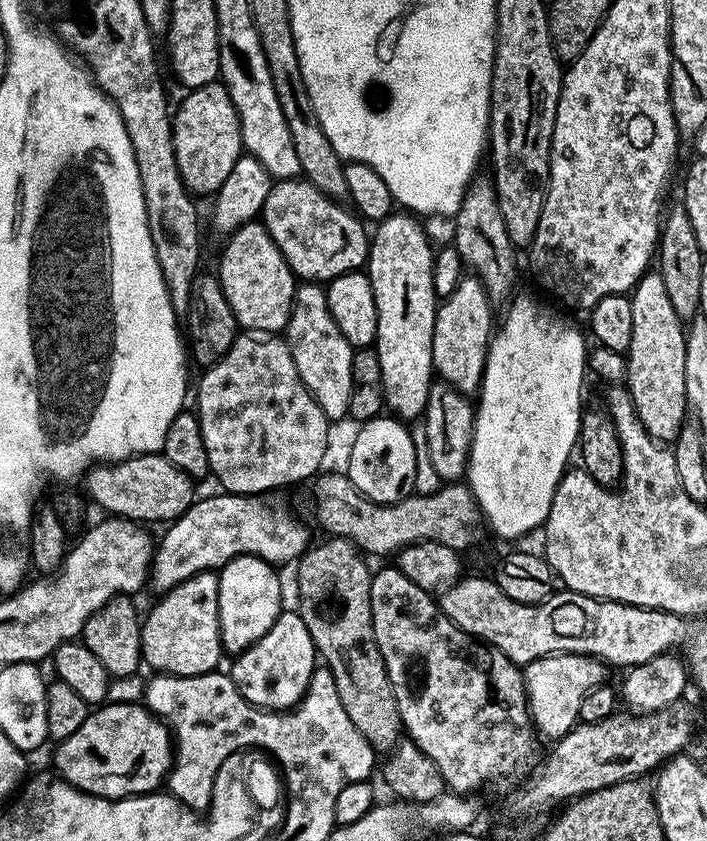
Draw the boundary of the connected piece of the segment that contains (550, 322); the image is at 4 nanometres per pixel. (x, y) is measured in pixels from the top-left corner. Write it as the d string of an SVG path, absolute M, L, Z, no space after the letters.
M519 294L513 295L511 297L510 303L507 305L508 313L504 316L504 321L499 321L498 327L495 329L494 335L488 346L488 360L484 363L484 379L480 381L480 391L478 393L478 403L475 405L474 411L476 414L476 425L474 426L474 430L472 431L472 449L470 450L470 454L468 455L468 466L466 469L466 483L468 489L474 494L474 498L478 502L478 506L480 507L480 513L484 515L485 525L489 529L492 528L497 532L498 535L501 536L504 540L516 540L519 536L524 536L527 532L532 532L541 527L543 525L544 519L548 517L550 514L550 502L554 502L554 490L559 484L559 480L563 478L566 469L569 467L570 462L568 459L573 459L574 449L577 447L579 438L580 438L580 418L582 415L582 407L580 408L580 395L584 392L584 372L586 373L586 354L584 356L584 336L579 332L578 329L575 328L574 325L571 324L570 321L567 320L566 317L563 316L560 312L555 312L554 309L551 308L548 304L543 304L540 300L535 300L532 296L519 296Z

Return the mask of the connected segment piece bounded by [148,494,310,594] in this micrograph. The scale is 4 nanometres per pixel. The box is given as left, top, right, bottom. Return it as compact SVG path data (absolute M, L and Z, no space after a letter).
M219 494L208 496L205 500L197 499L180 517L172 521L163 530L164 537L159 537L152 554L152 566L148 570L148 584L156 594L168 592L183 580L189 580L199 572L219 570L239 556L257 556L270 565L279 566L290 561L299 561L308 551L308 528L300 520L295 520L280 504L271 504L268 498L255 496L238 496L235 494Z

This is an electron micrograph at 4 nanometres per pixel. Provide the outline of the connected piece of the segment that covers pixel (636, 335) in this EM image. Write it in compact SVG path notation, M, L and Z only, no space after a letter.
M649 270L640 277L640 281L630 293L630 299L634 310L634 330L626 353L626 387L634 402L634 410L638 418L642 418L642 426L646 426L646 430L654 439L672 442L684 428L686 423L684 415L688 416L690 412L686 392L686 324L678 314L674 314L670 294L666 294L666 282L663 281L662 274L658 270Z

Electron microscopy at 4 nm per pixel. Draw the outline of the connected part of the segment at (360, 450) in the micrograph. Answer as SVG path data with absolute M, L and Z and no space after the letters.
M381 414L375 420L365 420L359 425L360 433L352 440L352 449L348 452L348 468L346 475L354 482L354 486L363 496L379 504L397 504L399 500L413 495L417 491L414 486L414 470L418 467L418 449L411 441L409 425L393 418L388 414Z

